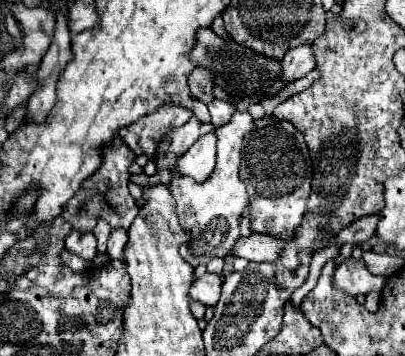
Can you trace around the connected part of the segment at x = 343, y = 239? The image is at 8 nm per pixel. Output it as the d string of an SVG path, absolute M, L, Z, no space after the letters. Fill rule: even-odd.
M378 215L362 217L362 219L354 221L350 227L342 229L340 235L336 235L334 239L328 241L328 245L332 245L332 243L352 243L352 245L360 245L360 243L364 243L370 237L376 235L376 225L378 225Z

